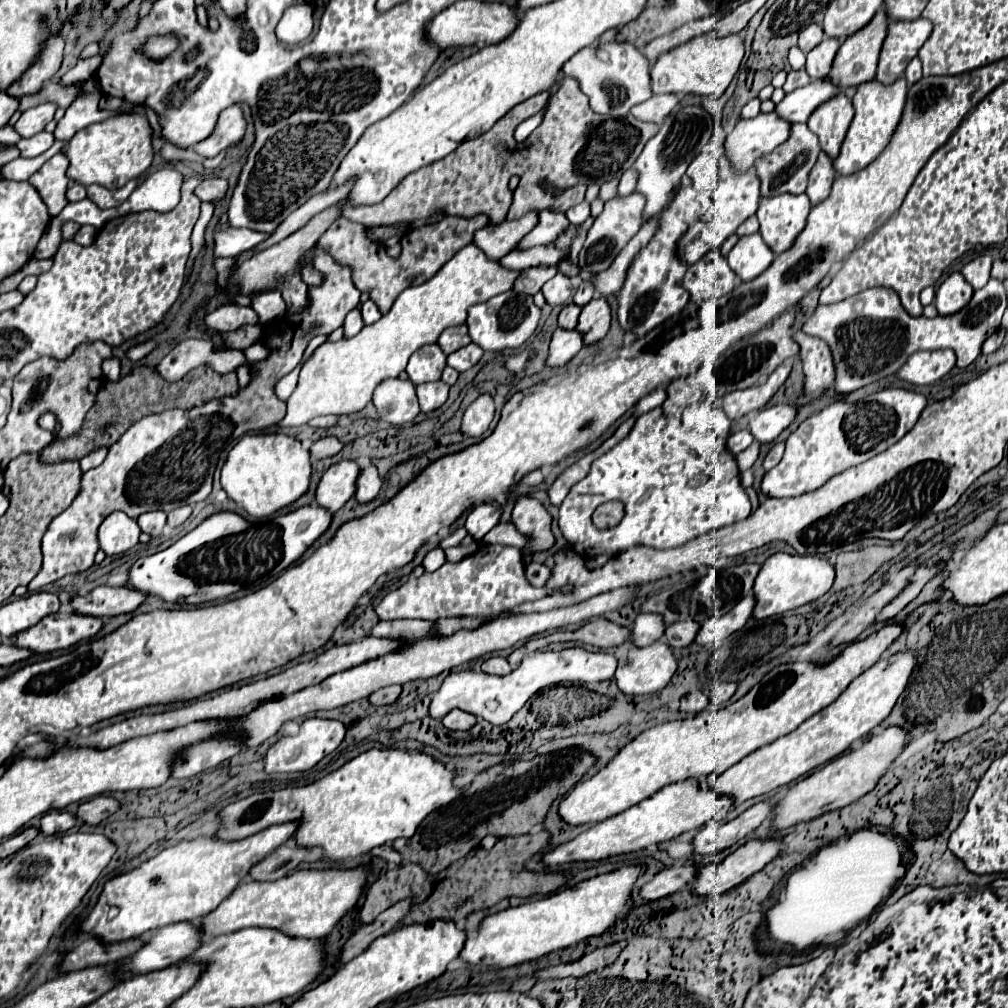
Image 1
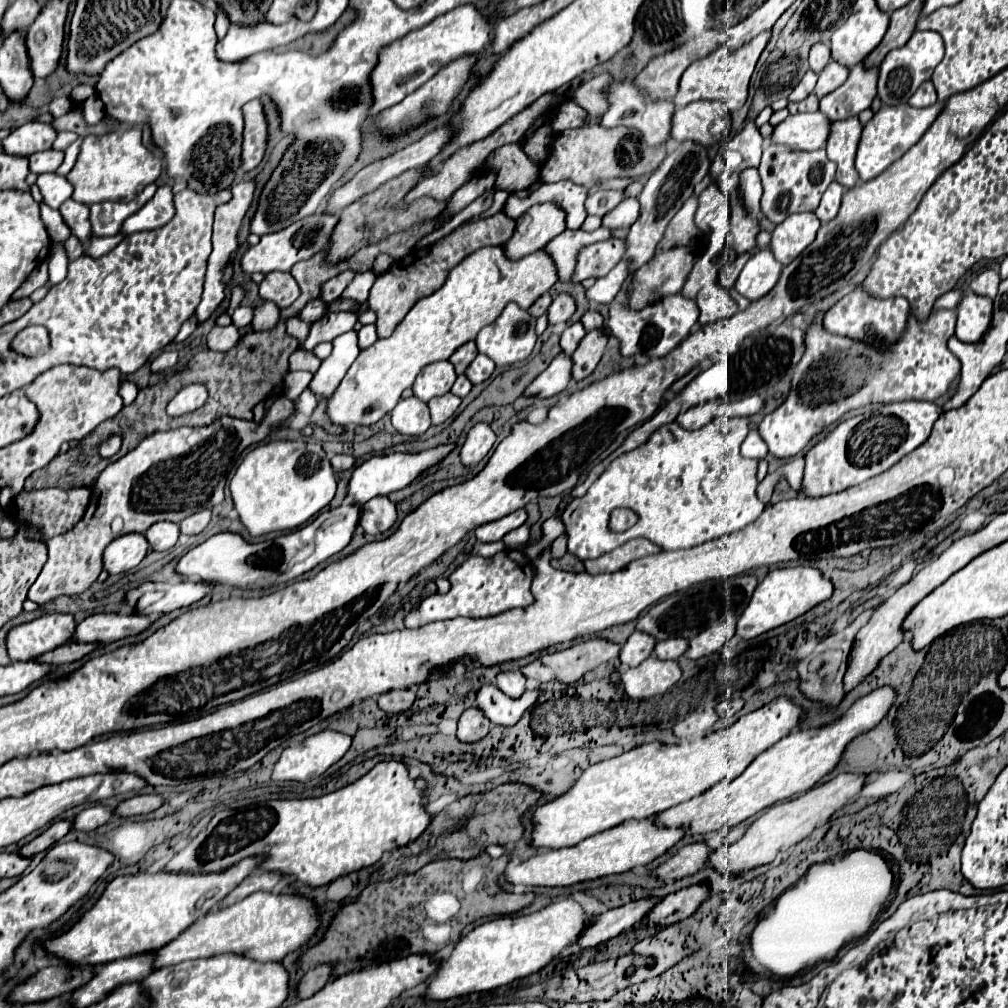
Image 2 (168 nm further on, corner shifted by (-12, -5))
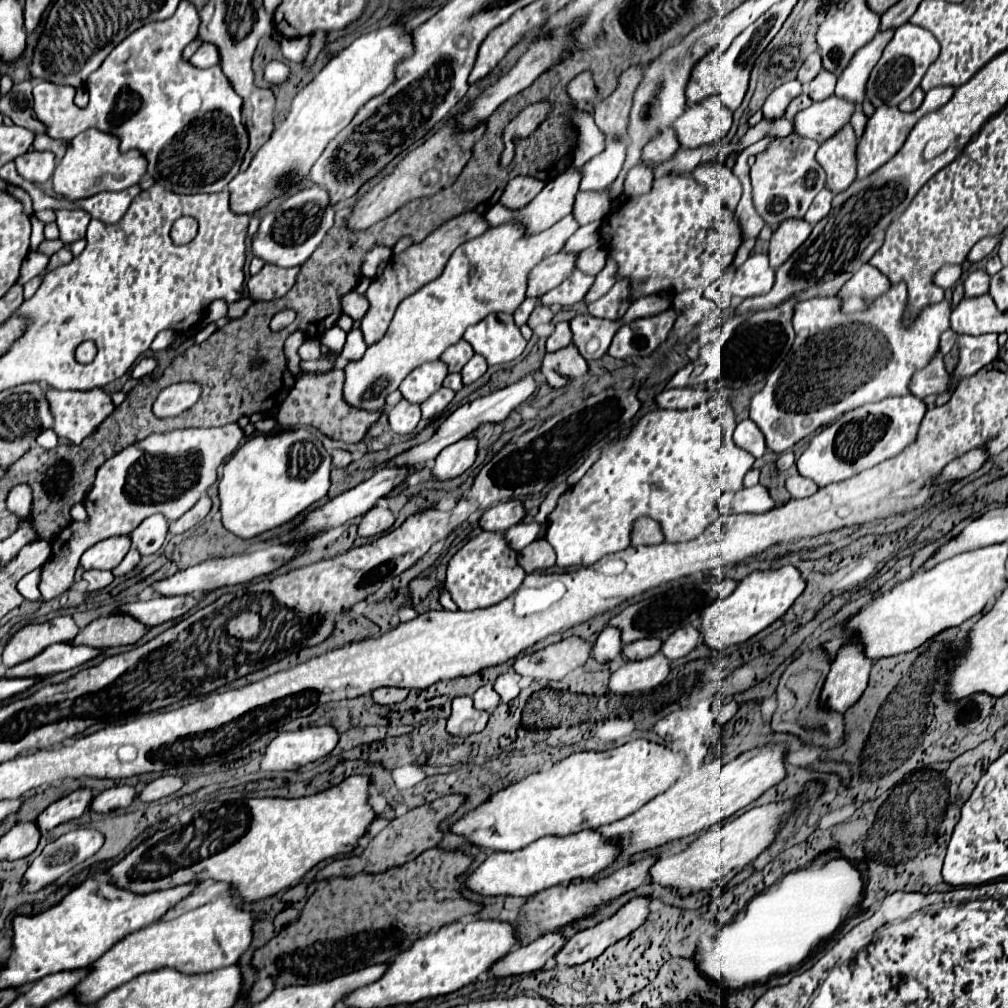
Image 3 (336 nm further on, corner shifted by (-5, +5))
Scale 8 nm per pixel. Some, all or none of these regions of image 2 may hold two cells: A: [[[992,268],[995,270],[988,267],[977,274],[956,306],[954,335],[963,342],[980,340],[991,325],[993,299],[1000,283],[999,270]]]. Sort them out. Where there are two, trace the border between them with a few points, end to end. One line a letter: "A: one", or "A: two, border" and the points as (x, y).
A: two, border (969, 289), (979, 295), (992, 299)

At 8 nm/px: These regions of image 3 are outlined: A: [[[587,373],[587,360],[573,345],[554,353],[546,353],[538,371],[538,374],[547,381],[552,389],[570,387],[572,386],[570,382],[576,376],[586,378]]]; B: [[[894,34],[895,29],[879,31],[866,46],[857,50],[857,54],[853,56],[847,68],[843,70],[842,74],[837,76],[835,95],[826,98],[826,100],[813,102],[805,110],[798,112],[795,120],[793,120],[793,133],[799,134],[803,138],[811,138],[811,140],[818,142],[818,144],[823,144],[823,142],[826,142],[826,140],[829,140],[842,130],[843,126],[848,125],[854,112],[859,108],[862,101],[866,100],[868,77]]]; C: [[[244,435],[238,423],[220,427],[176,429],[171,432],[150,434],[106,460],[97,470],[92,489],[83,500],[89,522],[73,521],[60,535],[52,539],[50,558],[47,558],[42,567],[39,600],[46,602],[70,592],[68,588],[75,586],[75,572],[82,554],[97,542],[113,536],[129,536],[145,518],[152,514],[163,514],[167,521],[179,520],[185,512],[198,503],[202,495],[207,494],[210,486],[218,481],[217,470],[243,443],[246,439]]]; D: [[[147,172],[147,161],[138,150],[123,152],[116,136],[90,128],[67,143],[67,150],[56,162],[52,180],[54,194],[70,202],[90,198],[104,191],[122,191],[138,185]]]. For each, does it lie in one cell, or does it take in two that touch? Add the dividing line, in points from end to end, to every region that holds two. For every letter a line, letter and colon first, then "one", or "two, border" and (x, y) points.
A: one
B: two, border (834, 95), (849, 99), (858, 107)
C: one
D: one

